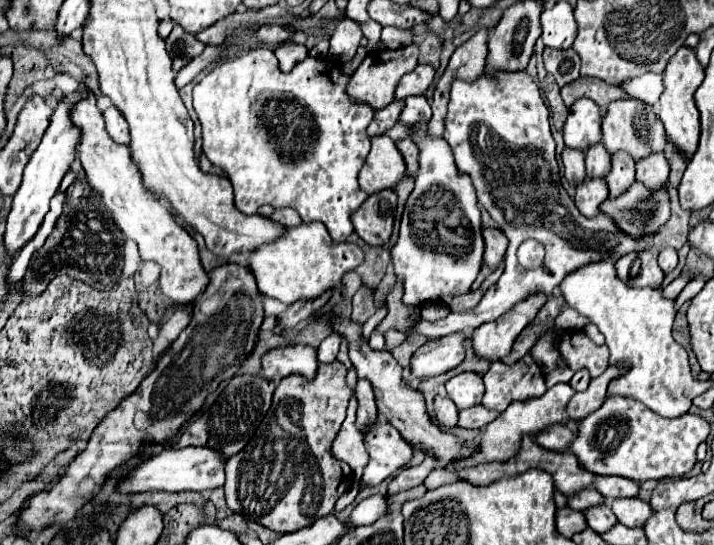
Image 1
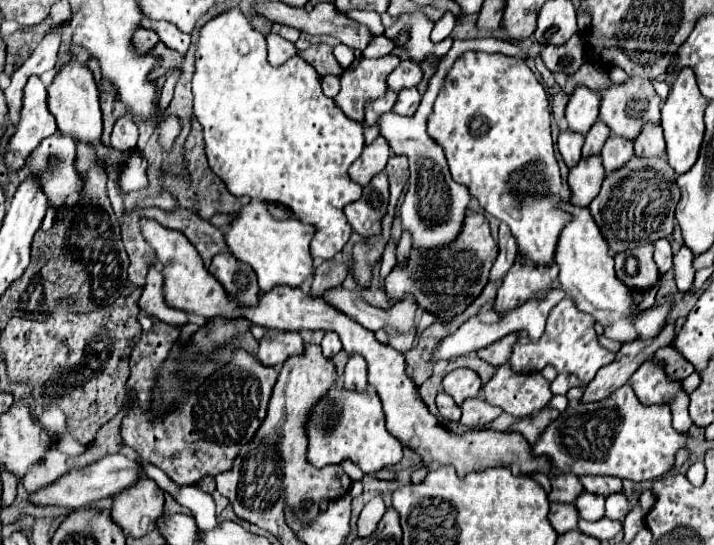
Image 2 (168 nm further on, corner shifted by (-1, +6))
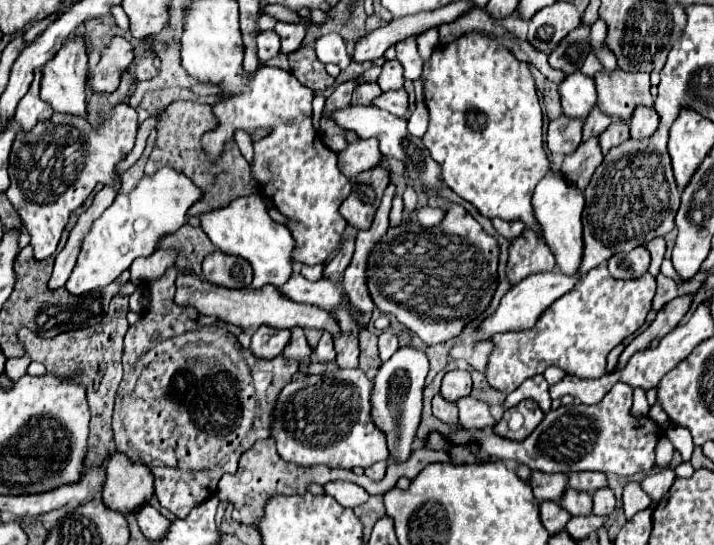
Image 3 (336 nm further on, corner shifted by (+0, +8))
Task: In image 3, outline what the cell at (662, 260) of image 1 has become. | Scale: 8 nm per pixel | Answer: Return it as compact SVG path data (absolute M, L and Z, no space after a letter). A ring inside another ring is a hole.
M658 237L658 239L648 241L646 243L646 249L652 255L652 263L650 263L648 273L652 273L656 277L660 273L660 265L662 265L662 259L664 259L664 253L666 253L666 241L664 241L664 237Z

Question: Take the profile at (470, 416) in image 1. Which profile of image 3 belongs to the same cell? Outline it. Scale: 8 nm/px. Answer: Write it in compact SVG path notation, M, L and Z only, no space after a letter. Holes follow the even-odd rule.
M462 397L456 401L458 409L460 409L460 425L464 429L484 429L484 427L492 427L496 421L490 415L490 407L474 397Z

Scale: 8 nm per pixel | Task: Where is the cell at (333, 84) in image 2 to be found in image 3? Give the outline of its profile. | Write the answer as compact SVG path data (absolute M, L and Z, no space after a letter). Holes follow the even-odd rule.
M316 96L312 101L313 107L313 118L312 121L314 123L314 128L316 131L320 130L320 119L322 115L322 111L325 106L326 98L323 96Z

